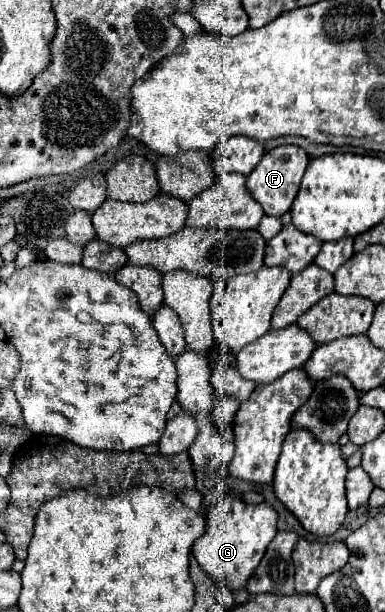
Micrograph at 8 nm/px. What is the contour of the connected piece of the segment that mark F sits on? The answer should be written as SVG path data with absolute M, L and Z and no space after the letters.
M294 144L278 146L278 148L272 148L270 152L264 154L264 158L258 162L258 166L248 176L246 188L256 198L256 202L262 204L262 208L264 208L266 214L282 216L284 212L290 210L290 206L292 206L292 202L294 202L294 198L298 194L302 176L306 172L308 160L310 160L310 156L304 152L304 148L294 146Z

